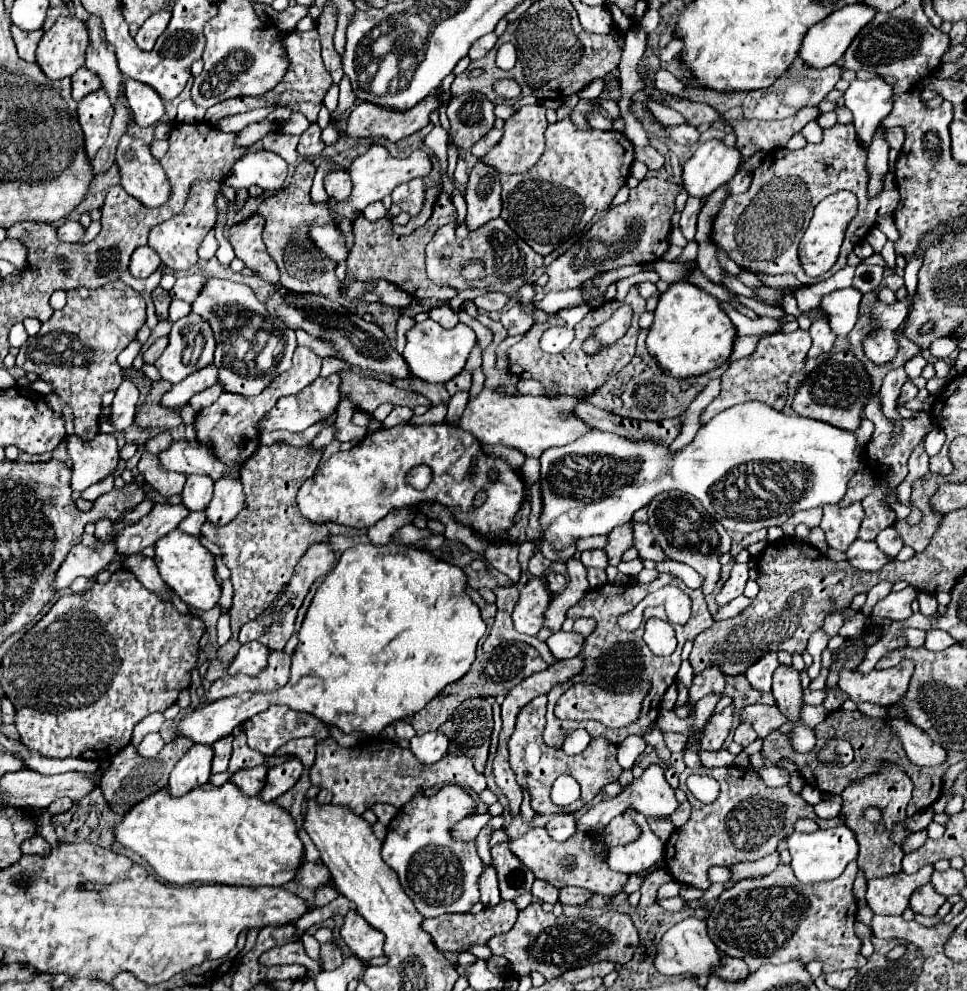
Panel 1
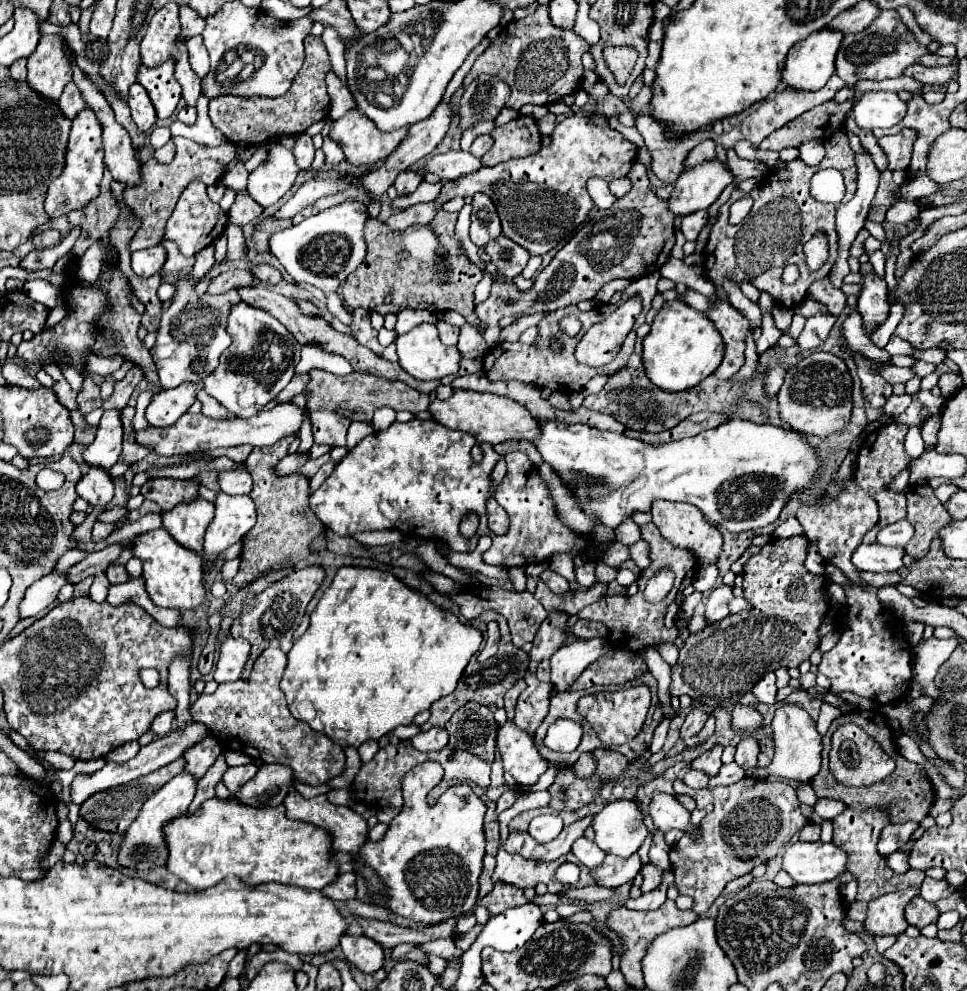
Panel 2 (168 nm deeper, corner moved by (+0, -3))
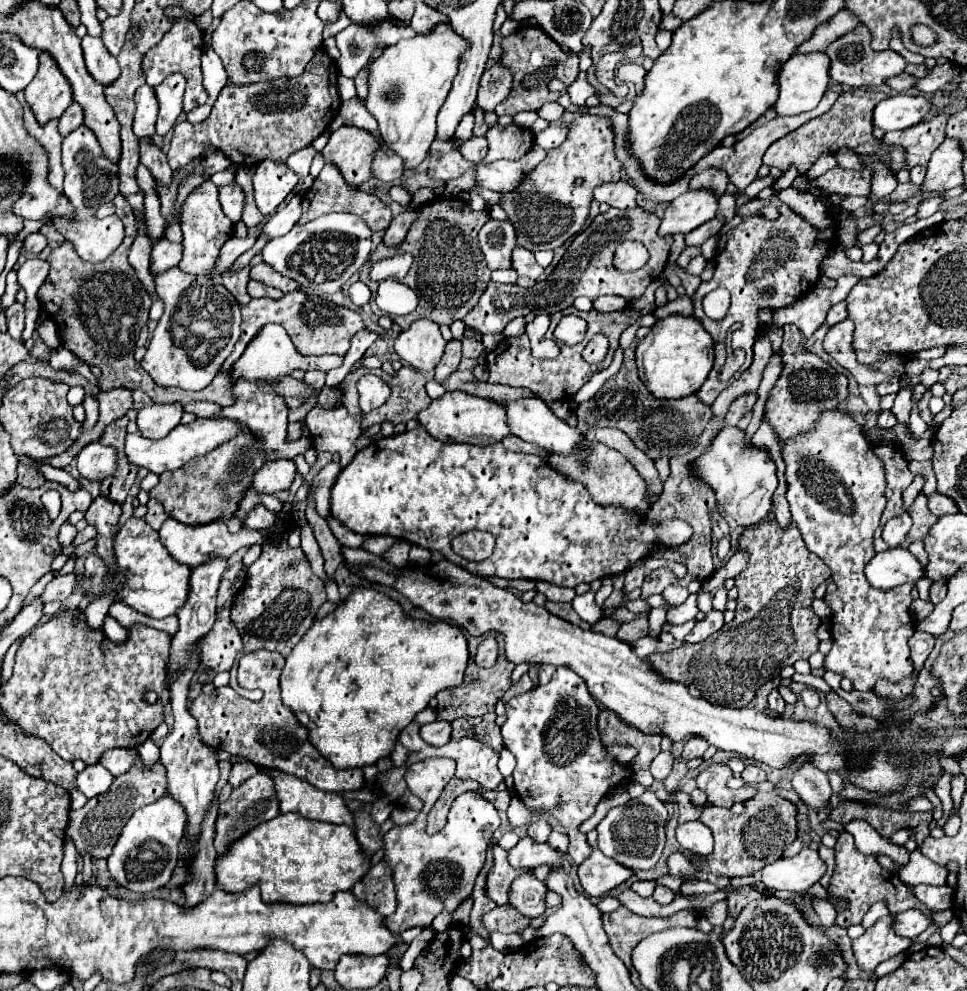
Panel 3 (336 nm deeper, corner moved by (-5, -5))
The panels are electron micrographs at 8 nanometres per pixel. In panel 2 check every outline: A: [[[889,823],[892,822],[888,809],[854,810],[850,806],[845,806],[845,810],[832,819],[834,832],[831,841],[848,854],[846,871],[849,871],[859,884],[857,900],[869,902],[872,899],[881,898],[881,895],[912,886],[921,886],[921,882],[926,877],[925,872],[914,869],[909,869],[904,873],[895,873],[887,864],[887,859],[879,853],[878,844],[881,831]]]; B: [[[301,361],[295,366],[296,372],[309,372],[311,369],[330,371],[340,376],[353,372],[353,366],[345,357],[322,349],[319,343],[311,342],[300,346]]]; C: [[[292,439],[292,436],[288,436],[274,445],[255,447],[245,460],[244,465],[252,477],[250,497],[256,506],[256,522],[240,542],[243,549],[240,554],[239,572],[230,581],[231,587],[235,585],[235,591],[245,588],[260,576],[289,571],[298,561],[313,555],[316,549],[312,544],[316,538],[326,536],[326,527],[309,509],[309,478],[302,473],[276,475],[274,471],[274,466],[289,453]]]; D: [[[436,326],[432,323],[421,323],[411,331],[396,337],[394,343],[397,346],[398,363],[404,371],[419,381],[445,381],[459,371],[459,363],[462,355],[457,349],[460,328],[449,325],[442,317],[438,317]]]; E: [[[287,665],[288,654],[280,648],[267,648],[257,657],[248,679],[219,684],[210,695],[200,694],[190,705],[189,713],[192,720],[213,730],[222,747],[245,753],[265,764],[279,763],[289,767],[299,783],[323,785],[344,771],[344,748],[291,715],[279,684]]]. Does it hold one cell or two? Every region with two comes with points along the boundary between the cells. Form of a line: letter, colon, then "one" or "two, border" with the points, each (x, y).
A: one
B: one
C: one
D: two, border (436, 326), (435, 328), (440, 340), (445, 345), (455, 346)
E: one

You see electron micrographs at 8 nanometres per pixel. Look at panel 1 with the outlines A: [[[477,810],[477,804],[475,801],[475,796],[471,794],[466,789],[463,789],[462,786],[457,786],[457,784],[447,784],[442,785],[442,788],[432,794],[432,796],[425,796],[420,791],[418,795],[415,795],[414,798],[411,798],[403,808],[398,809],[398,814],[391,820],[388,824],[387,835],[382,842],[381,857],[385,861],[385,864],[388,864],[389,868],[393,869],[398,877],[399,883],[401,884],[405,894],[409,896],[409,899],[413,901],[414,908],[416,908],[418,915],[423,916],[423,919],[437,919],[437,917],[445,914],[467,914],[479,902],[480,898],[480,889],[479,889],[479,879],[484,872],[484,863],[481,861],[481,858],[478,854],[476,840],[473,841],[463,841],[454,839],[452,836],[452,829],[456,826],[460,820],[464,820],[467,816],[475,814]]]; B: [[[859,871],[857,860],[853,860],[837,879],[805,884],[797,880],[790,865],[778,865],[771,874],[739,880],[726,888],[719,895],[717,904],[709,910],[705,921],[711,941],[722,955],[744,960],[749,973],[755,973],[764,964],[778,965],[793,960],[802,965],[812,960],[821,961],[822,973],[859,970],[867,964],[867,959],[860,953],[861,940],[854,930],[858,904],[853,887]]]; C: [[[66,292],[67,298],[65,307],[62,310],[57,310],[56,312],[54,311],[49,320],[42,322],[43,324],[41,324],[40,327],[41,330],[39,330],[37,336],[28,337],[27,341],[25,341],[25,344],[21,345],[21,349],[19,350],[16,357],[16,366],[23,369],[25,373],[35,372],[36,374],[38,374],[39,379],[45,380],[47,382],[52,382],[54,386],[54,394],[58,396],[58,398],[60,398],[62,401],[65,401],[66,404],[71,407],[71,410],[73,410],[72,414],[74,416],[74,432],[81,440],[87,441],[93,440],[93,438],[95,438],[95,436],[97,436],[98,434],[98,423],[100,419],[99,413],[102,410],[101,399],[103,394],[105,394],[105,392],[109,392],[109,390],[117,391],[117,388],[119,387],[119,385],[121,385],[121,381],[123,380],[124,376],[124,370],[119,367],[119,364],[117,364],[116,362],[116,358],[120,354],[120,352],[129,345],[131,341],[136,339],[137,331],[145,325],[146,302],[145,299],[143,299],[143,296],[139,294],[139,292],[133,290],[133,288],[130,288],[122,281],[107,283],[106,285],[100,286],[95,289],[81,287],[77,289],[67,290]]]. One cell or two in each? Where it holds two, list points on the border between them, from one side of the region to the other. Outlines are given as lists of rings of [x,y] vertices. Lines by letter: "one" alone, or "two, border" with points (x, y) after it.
A: one
B: one
C: one

